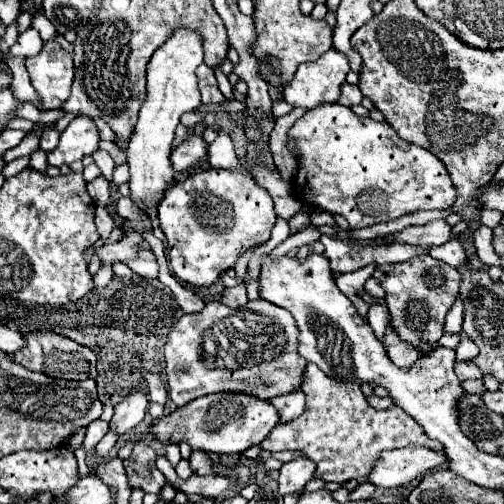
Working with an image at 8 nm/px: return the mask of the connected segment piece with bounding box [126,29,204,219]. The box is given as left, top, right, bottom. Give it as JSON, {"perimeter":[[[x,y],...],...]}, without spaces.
{"perimeter":[[[188,29],[176,31],[166,43],[162,43],[150,63],[148,63],[148,97],[140,109],[138,123],[128,143],[128,167],[130,167],[130,199],[138,213],[150,219],[152,211],[158,207],[164,191],[170,187],[170,179],[174,179],[176,171],[170,161],[172,139],[174,131],[180,125],[180,117],[186,111],[196,111],[200,101],[198,81],[196,81],[196,67],[202,65],[204,53],[200,35]]]}

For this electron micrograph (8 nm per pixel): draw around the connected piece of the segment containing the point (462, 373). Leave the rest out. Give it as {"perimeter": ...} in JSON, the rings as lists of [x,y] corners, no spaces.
{"perimeter":[[[456,361],[454,371],[456,371],[456,375],[458,375],[458,379],[460,379],[460,381],[480,379],[480,377],[482,377],[482,371],[480,371],[474,363],[470,363],[470,361]]]}

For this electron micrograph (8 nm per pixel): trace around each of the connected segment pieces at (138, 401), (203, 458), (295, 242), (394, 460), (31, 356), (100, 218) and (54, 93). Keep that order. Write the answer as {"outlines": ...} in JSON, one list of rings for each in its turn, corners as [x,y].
{"outlines":[[[[130,393],[128,397],[124,397],[122,403],[118,403],[114,407],[114,417],[108,423],[110,431],[116,431],[118,435],[124,435],[124,433],[132,431],[144,419],[146,409],[148,409],[146,395]]],[[[191,452],[190,465],[196,475],[210,475],[212,473],[212,460],[205,452]]],[[[310,225],[310,227],[306,227],[304,231],[294,233],[294,235],[290,235],[286,241],[282,241],[282,243],[272,251],[272,255],[274,255],[274,257],[280,257],[280,255],[288,253],[290,249],[294,249],[294,247],[302,247],[302,245],[308,245],[308,243],[312,243],[312,241],[318,241],[320,237],[322,237],[320,229],[314,227],[314,225]]],[[[402,447],[386,451],[380,455],[380,461],[370,471],[370,483],[376,487],[400,487],[414,481],[418,475],[440,467],[446,463],[444,451],[430,451],[428,447]]],[[[34,331],[24,335],[26,345],[22,347],[22,351],[18,351],[16,355],[12,355],[12,359],[32,371],[40,371],[44,375],[50,377],[58,377],[58,379],[74,379],[74,381],[82,381],[82,379],[96,379],[96,353],[84,345],[74,343],[68,337],[56,335],[56,333],[44,333],[44,331]]],[[[96,207],[96,227],[98,227],[98,233],[100,233],[100,239],[102,241],[108,241],[110,237],[110,231],[112,231],[112,217],[106,213],[106,207]]],[[[44,43],[42,51],[26,59],[32,85],[38,91],[44,109],[58,109],[70,97],[70,83],[74,81],[72,57],[56,43]]]]}

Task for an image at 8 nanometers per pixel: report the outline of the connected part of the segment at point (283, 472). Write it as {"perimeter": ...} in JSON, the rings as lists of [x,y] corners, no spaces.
{"perimeter":[[[306,457],[294,459],[290,463],[284,463],[280,469],[280,479],[278,479],[278,487],[282,495],[288,493],[296,493],[300,491],[310,479],[314,477],[314,463]]]}

